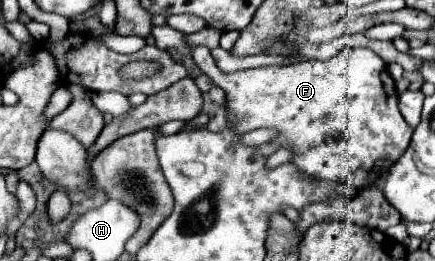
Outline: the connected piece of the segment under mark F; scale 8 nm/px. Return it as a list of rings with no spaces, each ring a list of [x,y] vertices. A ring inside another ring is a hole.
[[[194,46],[192,58],[196,66],[226,92],[226,106],[234,116],[242,120],[242,132],[250,132],[256,128],[278,130],[278,138],[274,142],[280,142],[284,148],[296,150],[292,162],[314,178],[338,180],[358,192],[370,186],[370,176],[376,160],[394,162],[410,144],[414,128],[406,124],[404,116],[398,110],[396,84],[388,76],[386,62],[368,48],[344,48],[334,58],[324,62],[302,60],[290,66],[264,66],[232,74],[224,74],[210,56],[210,50],[204,46]]]

